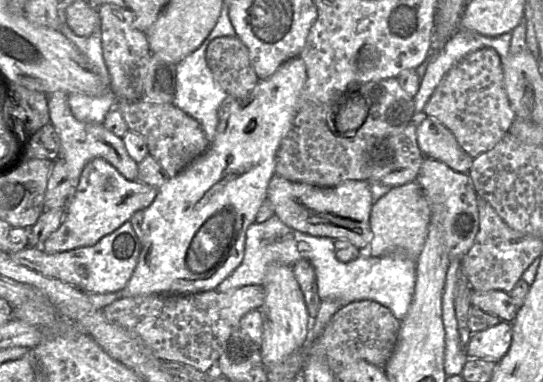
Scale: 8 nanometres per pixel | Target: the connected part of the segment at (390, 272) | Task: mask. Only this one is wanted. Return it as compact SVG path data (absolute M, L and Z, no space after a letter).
M276 215L262 223L254 222L248 227L241 264L214 290L226 292L244 286L262 285L270 265L293 267L301 259L306 259L313 265L321 301L335 301L341 307L356 301L373 301L389 309L399 322L405 318L415 289L415 260L402 252L373 257L363 251L356 259L342 263L335 256L333 239L297 231L284 224Z

